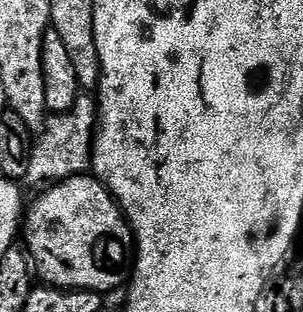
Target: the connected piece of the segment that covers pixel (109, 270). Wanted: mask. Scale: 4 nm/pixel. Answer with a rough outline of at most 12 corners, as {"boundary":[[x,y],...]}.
{"boundary":[[96,175],[48,185],[23,220],[36,275],[108,294],[135,260]]}

